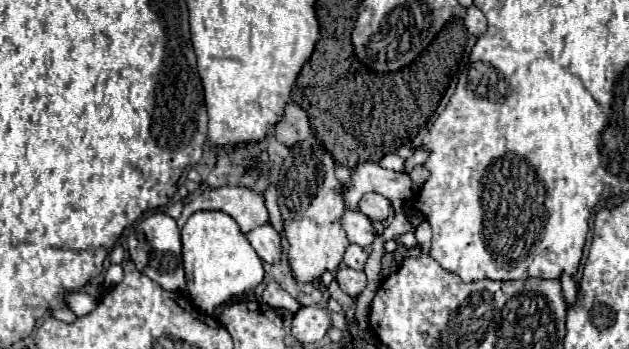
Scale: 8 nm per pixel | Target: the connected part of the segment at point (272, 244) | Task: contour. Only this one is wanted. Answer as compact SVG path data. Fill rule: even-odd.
M266 224L266 226L260 226L252 232L246 234L248 242L252 244L252 248L256 250L256 254L268 262L268 264L278 264L280 262L280 254L282 254L282 242L280 242L280 236L278 232Z

